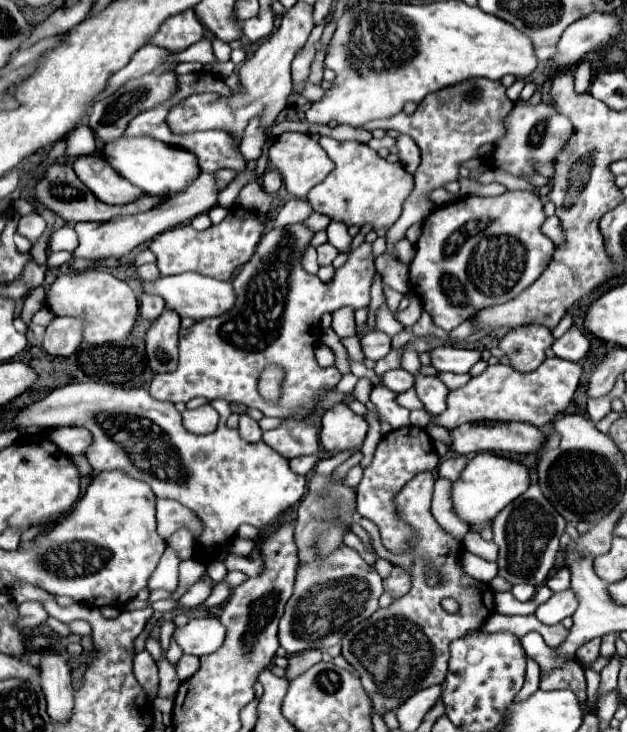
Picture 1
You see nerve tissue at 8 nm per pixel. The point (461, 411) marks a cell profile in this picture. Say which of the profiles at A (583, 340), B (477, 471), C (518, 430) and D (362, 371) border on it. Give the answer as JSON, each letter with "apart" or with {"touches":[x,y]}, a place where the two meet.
{"A":{"touches":[568,359]},"B":"apart","C":{"touches":[499,421]},"D":"apart"}

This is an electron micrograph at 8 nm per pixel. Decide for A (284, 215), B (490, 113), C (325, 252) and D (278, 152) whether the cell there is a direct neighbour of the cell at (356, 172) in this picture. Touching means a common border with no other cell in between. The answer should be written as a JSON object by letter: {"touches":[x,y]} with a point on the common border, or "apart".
{"A":{"touches":[310,204]},"B":{"touches":[404,201]},"C":"apart","D":{"touches":[327,174]}}

